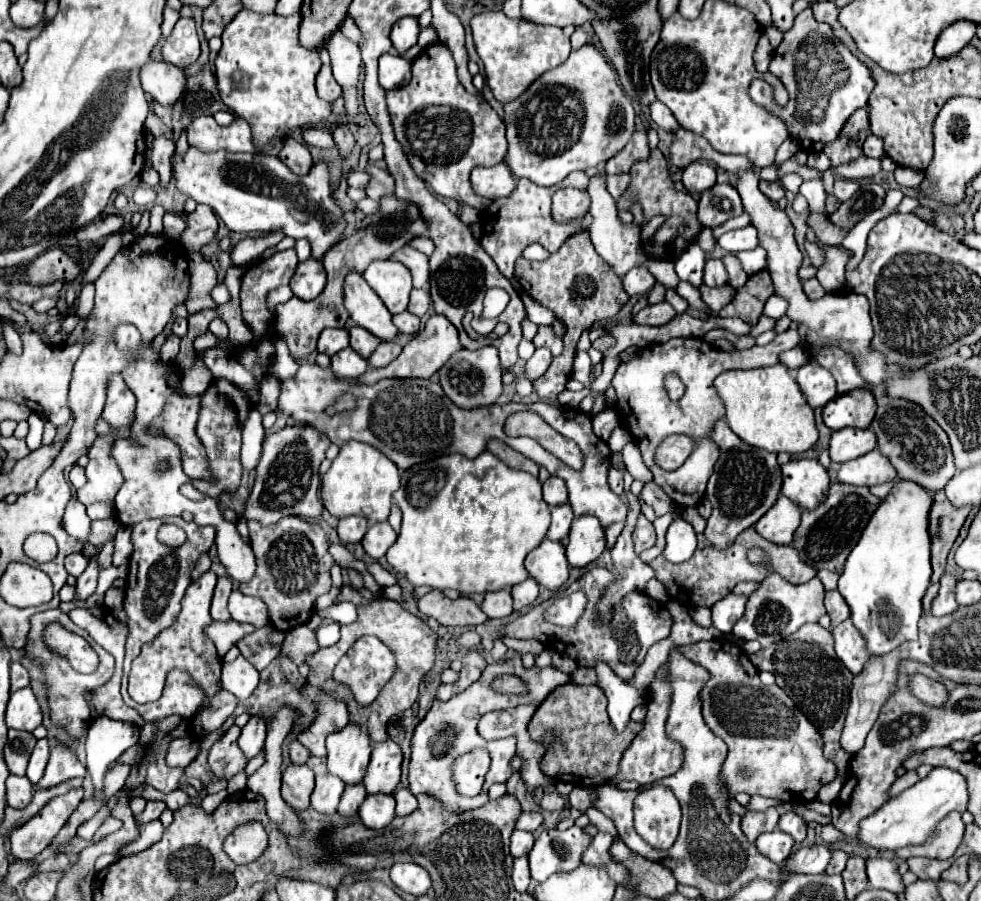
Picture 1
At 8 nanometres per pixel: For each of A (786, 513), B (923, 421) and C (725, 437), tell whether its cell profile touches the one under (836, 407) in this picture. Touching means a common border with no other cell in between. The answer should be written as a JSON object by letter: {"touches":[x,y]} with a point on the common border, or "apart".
{"A":"apart","B":{"touches":[873,419]},"C":"apart"}

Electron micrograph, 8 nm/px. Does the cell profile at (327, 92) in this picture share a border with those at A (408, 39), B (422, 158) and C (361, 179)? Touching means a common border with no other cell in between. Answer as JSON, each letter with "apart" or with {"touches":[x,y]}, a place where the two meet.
{"A":"apart","B":"apart","C":"apart"}

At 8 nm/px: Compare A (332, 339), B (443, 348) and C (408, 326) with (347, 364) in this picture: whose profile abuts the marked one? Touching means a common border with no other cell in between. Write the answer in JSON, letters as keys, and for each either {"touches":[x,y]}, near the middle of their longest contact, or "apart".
{"A":{"touches":[340,350]},"B":{"touches":[361,375]},"C":"apart"}

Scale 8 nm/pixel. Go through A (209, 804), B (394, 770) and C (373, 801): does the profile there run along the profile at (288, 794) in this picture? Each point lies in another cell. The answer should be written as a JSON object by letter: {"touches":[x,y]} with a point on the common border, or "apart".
{"A":"apart","B":"apart","C":"apart"}

